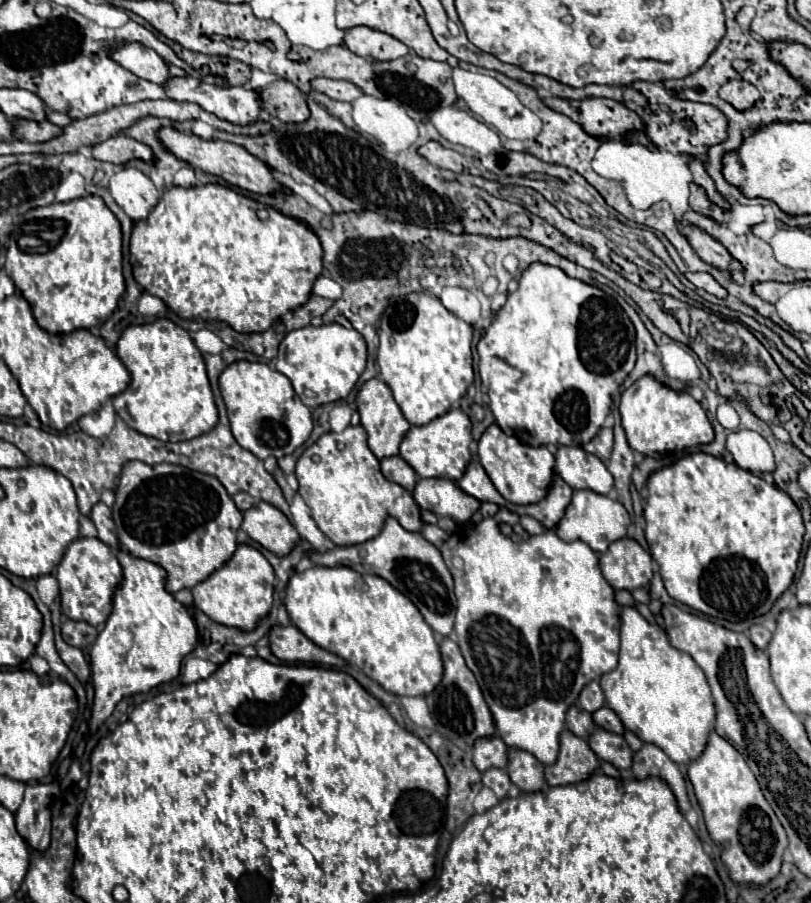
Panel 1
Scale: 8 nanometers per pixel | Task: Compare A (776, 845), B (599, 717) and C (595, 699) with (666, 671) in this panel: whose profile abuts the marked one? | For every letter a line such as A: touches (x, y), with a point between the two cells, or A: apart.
A: touches (702, 750)
B: touches (617, 715)
C: touches (602, 691)

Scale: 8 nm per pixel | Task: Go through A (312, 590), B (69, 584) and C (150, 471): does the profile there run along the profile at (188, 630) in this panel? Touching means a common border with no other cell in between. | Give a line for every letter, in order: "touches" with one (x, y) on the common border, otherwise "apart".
A: apart
B: touches (118, 586)
C: touches (151, 562)

